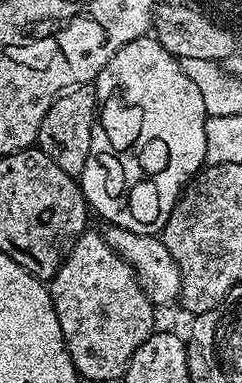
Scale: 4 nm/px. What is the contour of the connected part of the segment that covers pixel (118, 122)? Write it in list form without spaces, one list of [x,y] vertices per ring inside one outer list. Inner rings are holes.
[[[154,36],[138,38],[129,44],[125,44],[125,48],[118,50],[113,56],[113,60],[109,60],[109,64],[105,64],[105,68],[95,79],[93,89],[97,103],[97,126],[99,131],[93,140],[93,144],[89,144],[89,160],[85,160],[85,168],[81,175],[81,185],[83,194],[87,198],[87,205],[94,213],[96,210],[104,218],[104,223],[129,228],[129,232],[137,232],[138,234],[158,235],[162,231],[163,225],[169,220],[169,216],[173,212],[176,202],[184,193],[187,183],[200,170],[204,169],[207,161],[205,156],[205,124],[207,123],[208,114],[205,103],[201,100],[201,91],[182,71],[182,61],[167,52]]]

